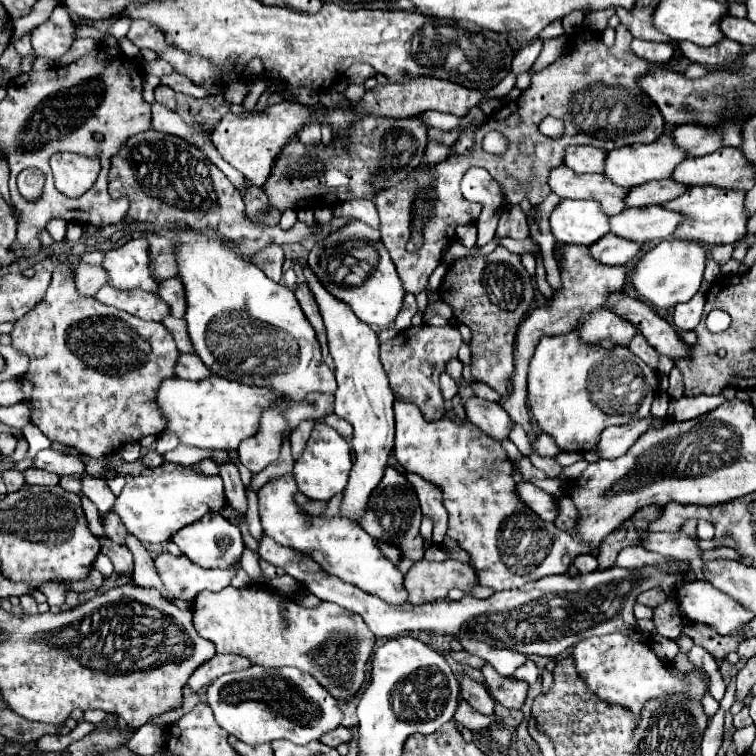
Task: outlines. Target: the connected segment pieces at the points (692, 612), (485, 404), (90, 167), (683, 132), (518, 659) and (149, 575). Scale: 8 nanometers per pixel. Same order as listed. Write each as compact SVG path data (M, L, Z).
M689 581L677 589L675 599L679 603L679 613L693 621L705 623L719 633L731 633L735 625L743 625L753 619L753 615L735 603L729 595L715 589L711 583Z
M465 397L463 399L463 407L467 411L469 421L479 427L483 433L487 433L493 439L505 439L511 419L507 415L507 411L493 401L481 399L481 397Z
M57 153L50 158L50 166L55 187L71 198L88 191L99 175L99 159L77 153Z
M679 125L671 131L671 137L679 149L687 153L687 157L701 157L721 149L721 133L703 129L699 125Z
M459 637L461 645L465 651L485 659L487 663L491 663L497 673L501 675L511 675L517 667L521 667L525 661L527 661L527 655L523 653L515 653L513 649L495 649L483 641L477 641L477 639L469 639L469 637Z
M131 533L125 535L125 545L129 547L129 551L133 553L133 559L135 559L135 569L133 569L133 581L137 585L143 585L143 587L155 587L159 591L163 591L163 585L161 585L161 579L155 571L155 565L153 565L153 559L149 555L149 551L145 549L145 545L137 539L137 537L131 537Z

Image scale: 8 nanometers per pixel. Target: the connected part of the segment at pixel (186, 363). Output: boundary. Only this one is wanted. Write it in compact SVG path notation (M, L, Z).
M181 353L179 361L175 363L175 375L191 381L199 381L211 375L211 371L203 365L203 361L197 355L191 353Z

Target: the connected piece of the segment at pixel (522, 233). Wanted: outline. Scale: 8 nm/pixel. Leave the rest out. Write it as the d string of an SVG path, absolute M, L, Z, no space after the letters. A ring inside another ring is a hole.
M521 205L505 207L501 213L501 219L499 219L497 235L513 237L513 239L525 239L527 233L529 233L529 227L527 227L525 213L523 213Z

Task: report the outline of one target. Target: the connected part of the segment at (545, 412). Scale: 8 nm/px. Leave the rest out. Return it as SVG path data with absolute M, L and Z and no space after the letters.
M575 333L559 335L559 337L543 337L535 347L535 355L529 363L529 411L539 425L539 429L551 435L561 451L589 451L599 433L611 425L627 425L627 421L635 421L639 417L647 417L653 397L659 389L657 371L645 365L643 361L635 361L635 355L627 347L619 349L603 349L603 365L601 365L601 347L585 345L579 341Z

